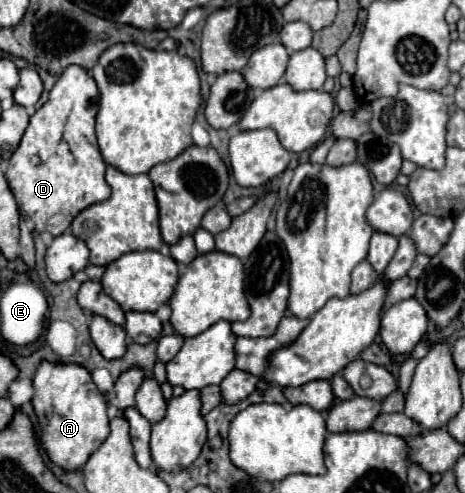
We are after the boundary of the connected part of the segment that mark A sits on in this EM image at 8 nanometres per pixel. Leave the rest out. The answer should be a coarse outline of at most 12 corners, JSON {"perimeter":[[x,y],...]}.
{"perimeter":[[42,361],[40,443],[80,469],[110,433],[106,397],[82,365]]}

